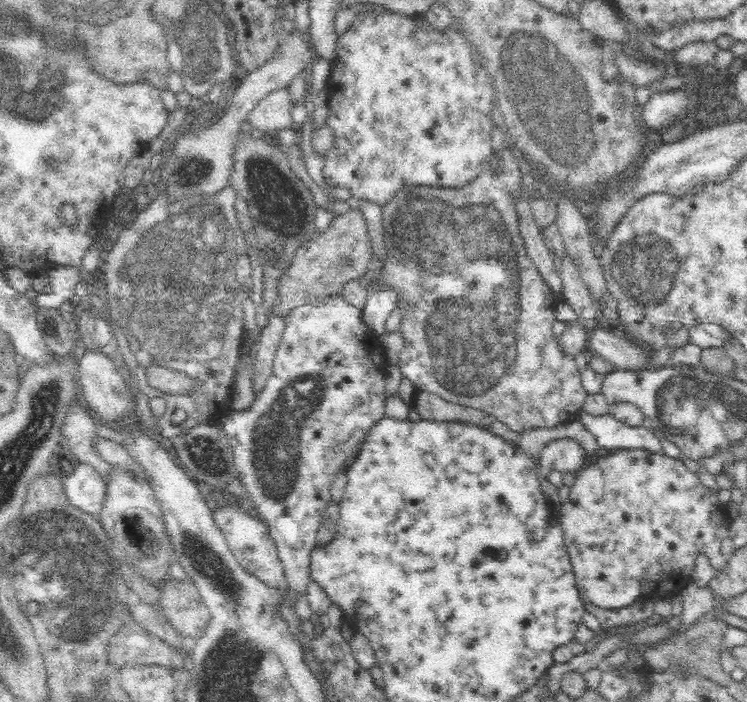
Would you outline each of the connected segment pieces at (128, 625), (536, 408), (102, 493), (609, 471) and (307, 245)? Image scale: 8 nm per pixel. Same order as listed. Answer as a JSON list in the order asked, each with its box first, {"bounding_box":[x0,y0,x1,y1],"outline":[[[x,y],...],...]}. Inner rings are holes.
[{"bounding_box":[106,616,183,669],"outline":[[[134,616],[129,617],[115,630],[106,648],[108,666],[123,669],[125,666],[160,665],[181,667],[183,658],[168,646],[164,639],[153,635],[138,623]]]},{"bounding_box":[364,143,589,432],"outline":[[[505,143],[504,148],[499,152],[507,165],[502,176],[489,176],[484,173],[473,181],[460,186],[406,184],[402,190],[394,191],[391,194],[391,197],[382,204],[381,223],[383,250],[385,250],[381,256],[382,268],[379,268],[380,274],[377,274],[377,277],[372,277],[366,282],[364,288],[369,295],[371,295],[374,286],[386,286],[387,290],[393,290],[397,294],[394,309],[403,309],[399,326],[399,333],[403,338],[399,368],[403,377],[407,377],[414,383],[415,389],[441,397],[446,403],[450,402],[468,410],[478,408],[492,414],[499,422],[516,432],[520,432],[524,428],[540,426],[552,428],[561,423],[575,421],[577,412],[583,408],[589,393],[582,385],[581,373],[577,368],[575,357],[563,348],[560,338],[552,331],[552,326],[556,324],[557,320],[558,309],[556,307],[561,301],[527,253],[517,229],[517,214],[507,199],[507,194],[510,191],[524,190],[520,183],[521,172],[517,164],[518,159],[508,143]]]},{"bounding_box":[64,463,108,515],"outline":[[[82,463],[64,480],[72,504],[87,513],[99,515],[106,507],[108,481],[88,463]]]},{"bounding_box":[559,449,731,608],"outline":[[[621,449],[612,455],[586,463],[583,468],[578,470],[577,478],[573,486],[571,486],[570,497],[562,504],[559,512],[559,521],[564,531],[564,538],[566,539],[566,545],[568,545],[568,551],[570,551],[572,566],[574,571],[576,571],[576,582],[580,593],[582,593],[583,600],[592,600],[592,602],[602,608],[618,608],[619,606],[626,606],[636,597],[644,595],[654,597],[678,594],[679,590],[684,588],[684,585],[691,580],[694,560],[696,560],[698,554],[704,554],[714,570],[722,570],[727,563],[728,557],[720,552],[722,550],[721,544],[722,540],[728,536],[731,525],[718,493],[719,490],[716,490],[716,488],[705,486],[696,476],[696,472],[690,471],[685,464],[682,464],[680,459],[664,455],[662,452],[660,454],[652,454],[645,449]]]},{"bounding_box":[269,209,373,318],"outline":[[[350,209],[344,214],[337,215],[328,230],[316,232],[308,242],[302,243],[294,253],[289,267],[278,279],[275,303],[269,308],[270,316],[284,318],[293,308],[310,305],[322,296],[340,294],[342,288],[350,280],[358,280],[367,273],[367,266],[371,263],[373,248],[368,238],[366,221],[359,209]]]}]

